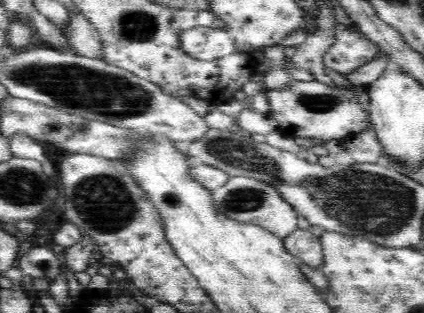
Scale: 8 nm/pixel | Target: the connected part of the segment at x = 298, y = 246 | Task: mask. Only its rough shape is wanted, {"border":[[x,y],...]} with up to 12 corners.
{"border":[[297,226],[282,240],[291,255],[320,268],[321,242]]}

